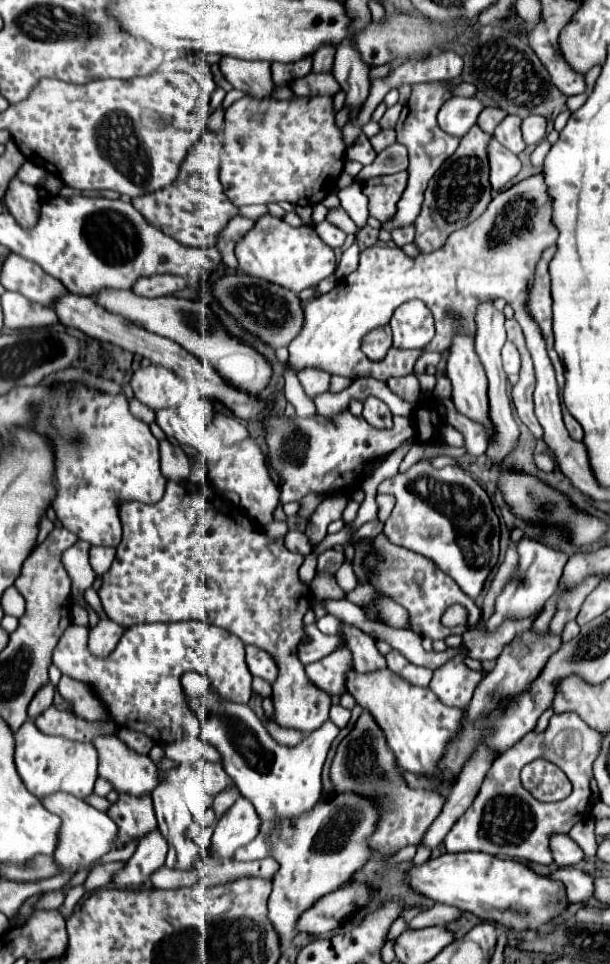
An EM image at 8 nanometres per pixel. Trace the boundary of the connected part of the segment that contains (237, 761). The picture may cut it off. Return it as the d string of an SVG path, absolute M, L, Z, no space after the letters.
M188 672L182 676L186 704L196 712L204 730L204 740L220 752L226 774L236 782L240 794L254 804L256 812L262 818L260 836L252 844L238 848L232 860L250 862L250 860L266 858L268 856L266 836L274 820L300 816L300 812L308 812L308 808L314 808L314 804L320 800L322 766L326 762L330 744L338 736L340 728L332 720L326 720L318 730L310 732L300 744L280 746L268 736L264 724L260 722L260 718L254 714L254 710L248 704L226 702L212 690L208 682L202 684L202 688L196 682L198 680L194 672Z

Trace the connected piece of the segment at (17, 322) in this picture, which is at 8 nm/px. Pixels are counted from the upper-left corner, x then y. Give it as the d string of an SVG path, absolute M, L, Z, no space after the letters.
M16 292L2 294L2 308L4 308L4 326L10 330L44 328L58 324L58 316L52 314L52 308L32 304L30 300L26 300Z

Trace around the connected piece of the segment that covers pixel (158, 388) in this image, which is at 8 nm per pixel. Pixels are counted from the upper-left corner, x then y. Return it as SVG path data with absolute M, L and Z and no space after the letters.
M146 366L134 372L130 382L136 400L152 410L176 408L186 396L186 384L162 366Z

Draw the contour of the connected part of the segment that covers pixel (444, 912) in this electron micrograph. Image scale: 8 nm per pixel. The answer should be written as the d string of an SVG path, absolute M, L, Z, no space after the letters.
M436 904L430 910L420 912L416 918L412 918L410 928L426 928L426 926L446 926L450 922L456 922L462 916L462 912L454 906L444 906L444 904Z

